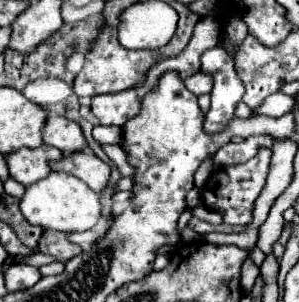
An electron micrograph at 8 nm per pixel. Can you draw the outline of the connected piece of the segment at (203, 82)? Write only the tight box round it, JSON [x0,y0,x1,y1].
[184,71,210,95]

